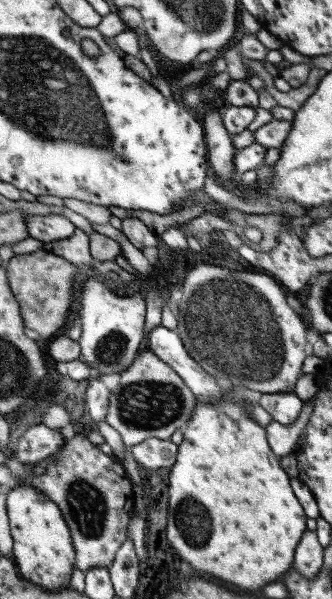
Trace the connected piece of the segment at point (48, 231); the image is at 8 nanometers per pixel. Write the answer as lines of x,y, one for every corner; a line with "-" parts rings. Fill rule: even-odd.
46,214
46,216
30,216
28,218
28,234
44,244
54,240
64,240
74,234
76,226
62,214

